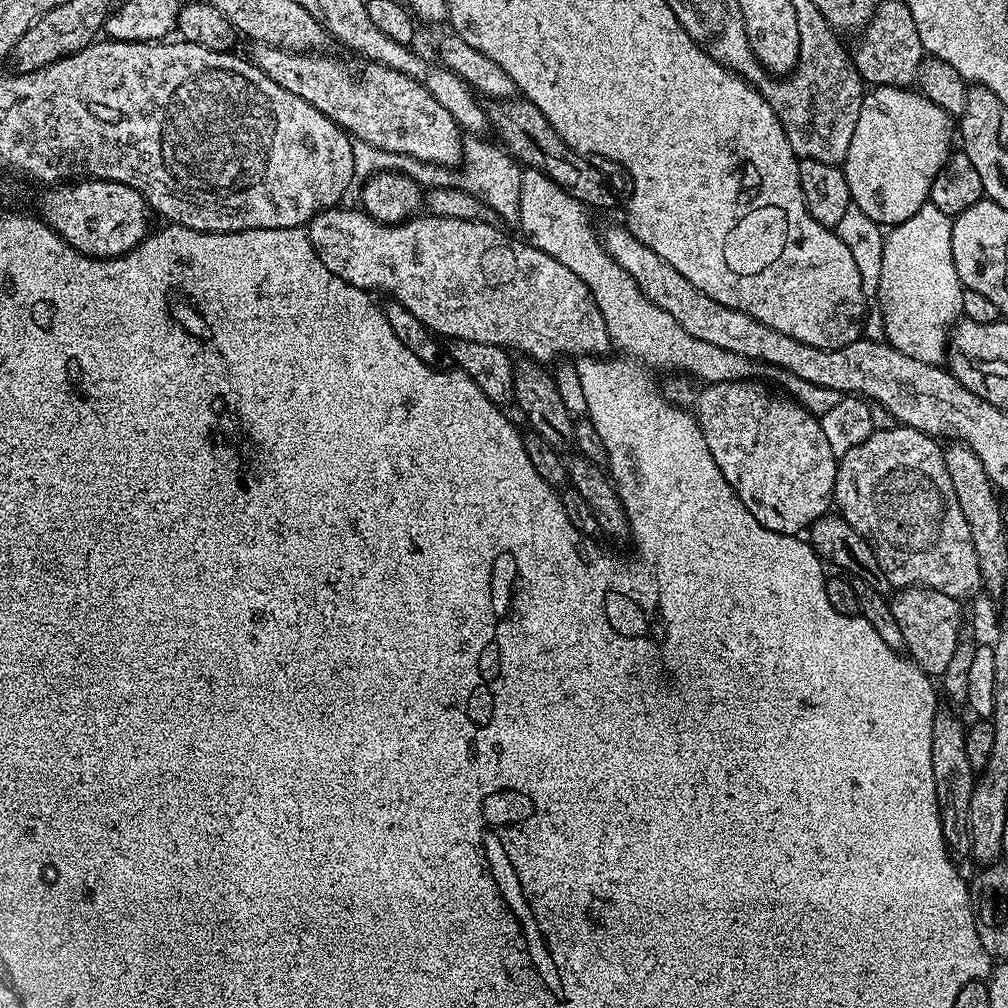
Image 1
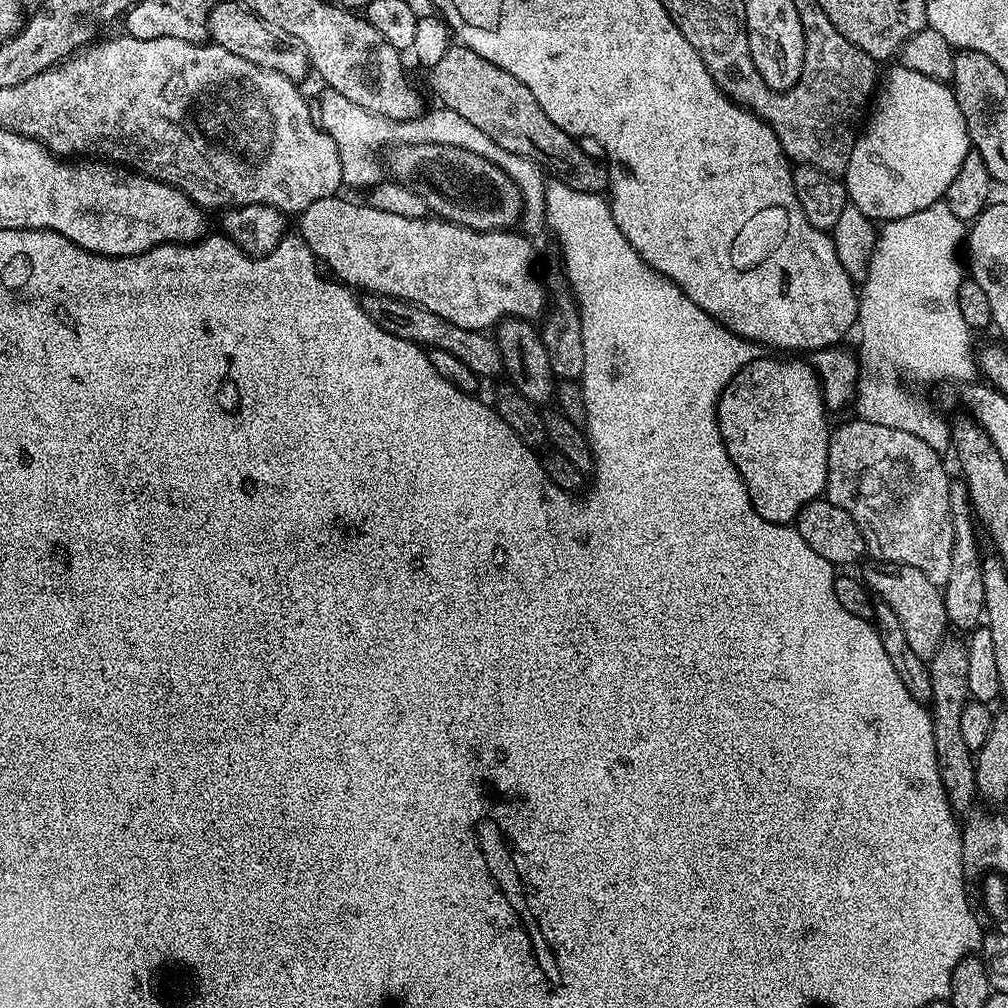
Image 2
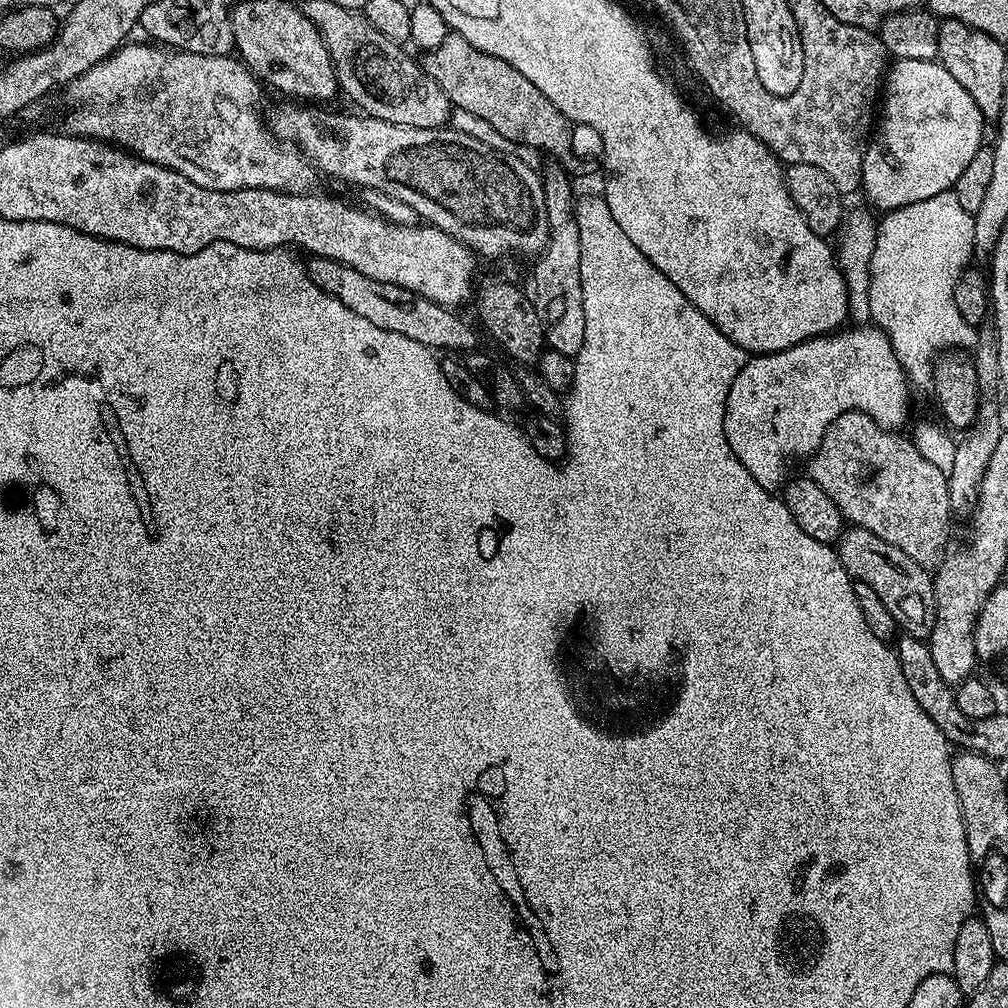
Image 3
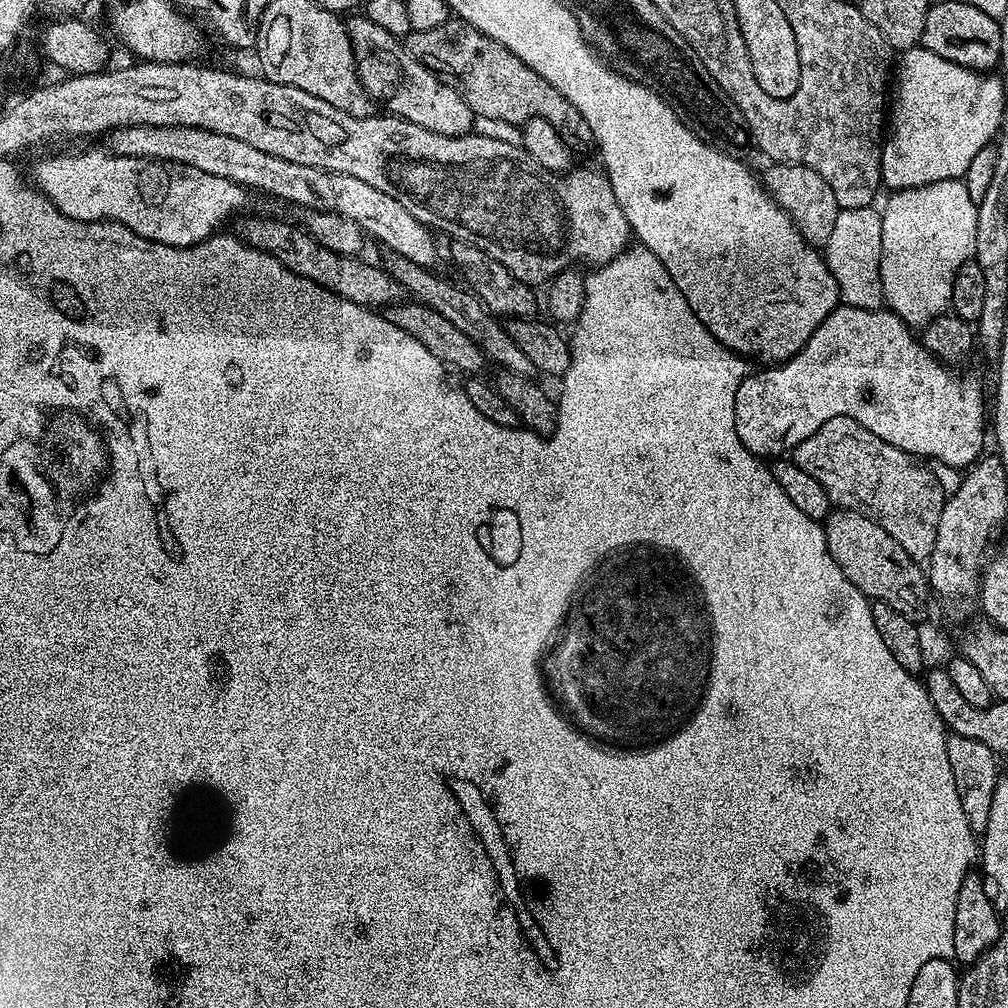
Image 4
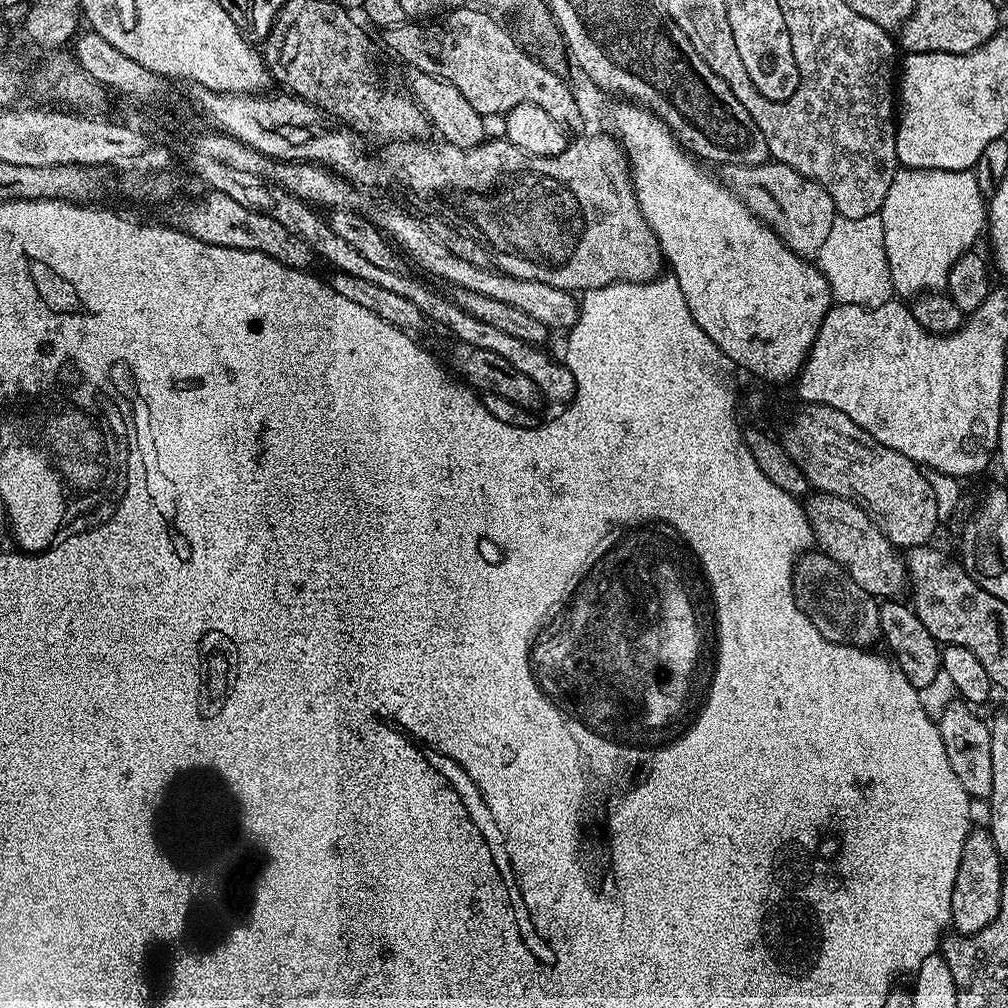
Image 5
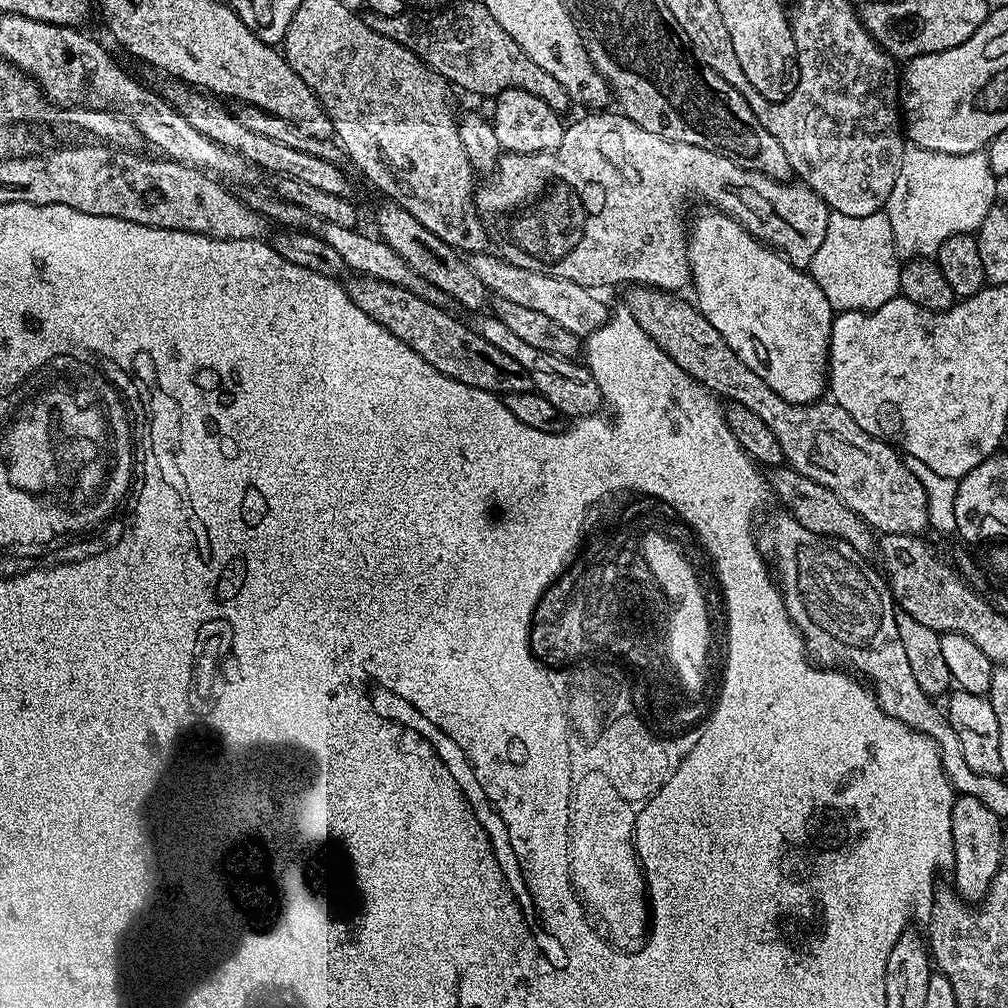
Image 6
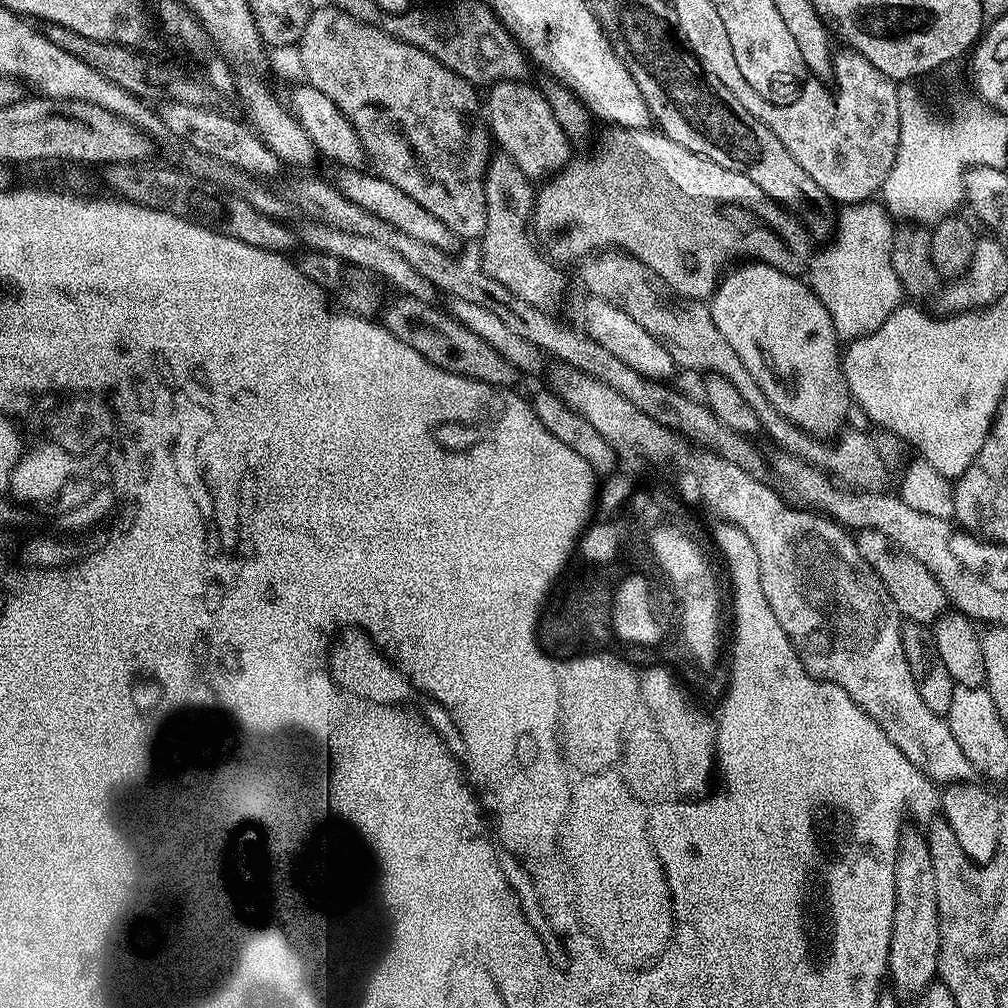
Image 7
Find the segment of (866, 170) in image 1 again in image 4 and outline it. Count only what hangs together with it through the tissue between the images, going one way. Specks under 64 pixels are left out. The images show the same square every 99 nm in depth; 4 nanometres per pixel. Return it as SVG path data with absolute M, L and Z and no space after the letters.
M922 46L903 49L901 56L904 57L898 60L900 77L894 80L896 105L890 108L890 146L885 147L884 156L880 159L883 187L888 190L921 188L943 180L959 180L966 174L974 154L993 143L1000 131L1006 103L1005 81L1000 78L991 80L987 71L969 70L946 58L938 58L938 54Z

